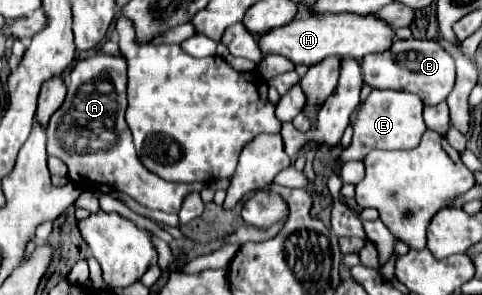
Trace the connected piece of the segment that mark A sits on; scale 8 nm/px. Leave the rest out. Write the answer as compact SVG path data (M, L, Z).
M95 53L91 57L79 59L75 63L73 71L69 73L67 97L65 97L63 105L49 119L47 153L59 157L69 167L69 179L79 189L97 189L99 187L99 191L103 191L103 193L123 191L123 193L131 195L137 203L145 205L147 209L159 209L165 213L179 213L179 205L183 203L183 197L187 195L189 185L165 181L141 165L141 161L135 153L131 129L125 121L125 109L127 109L127 61L125 61L125 57Z

